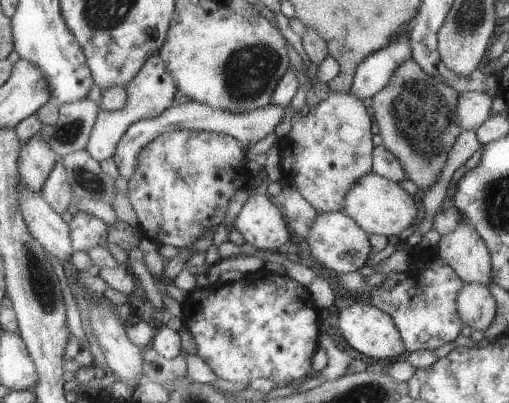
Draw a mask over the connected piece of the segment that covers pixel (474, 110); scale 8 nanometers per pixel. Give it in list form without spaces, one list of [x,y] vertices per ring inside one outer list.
[[[463,92],[456,105],[456,120],[462,130],[474,132],[490,117],[492,99],[485,92]]]

